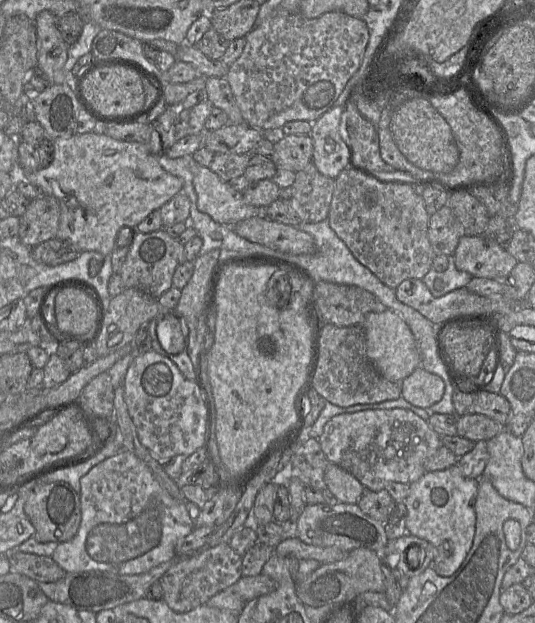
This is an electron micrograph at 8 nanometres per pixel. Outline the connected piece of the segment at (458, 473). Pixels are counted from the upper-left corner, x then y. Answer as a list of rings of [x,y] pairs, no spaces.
[[[458,464],[445,470],[426,472],[420,479],[410,484],[409,494],[404,500],[407,509],[407,533],[427,540],[436,548],[434,569],[442,577],[452,576],[472,547],[476,530],[475,502],[478,486],[479,480],[465,477]]]

